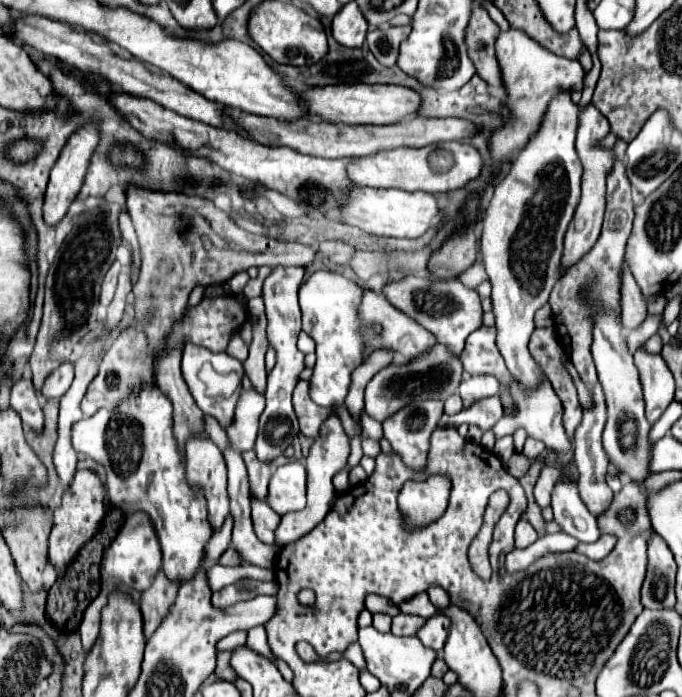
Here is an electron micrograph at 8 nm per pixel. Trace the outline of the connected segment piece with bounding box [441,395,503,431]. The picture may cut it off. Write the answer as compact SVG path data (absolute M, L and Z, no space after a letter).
M495 395L493 399L485 399L483 403L475 403L473 407L463 409L457 415L443 415L441 425L459 427L461 423L473 423L481 431L489 431L501 417L503 417L503 405L499 401L499 397Z

